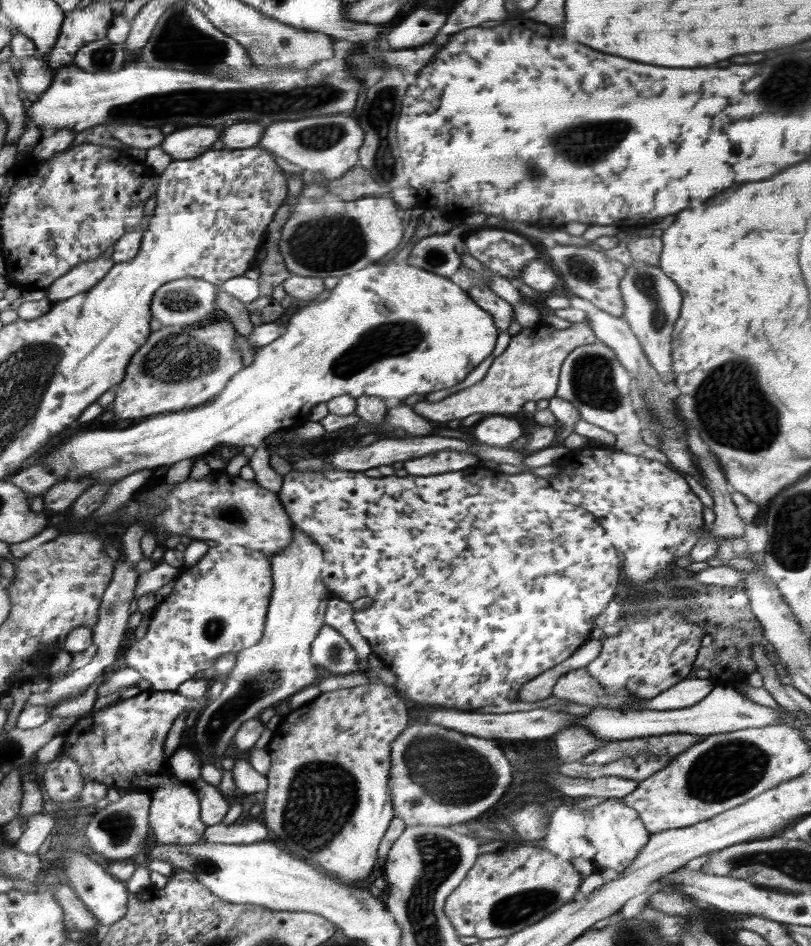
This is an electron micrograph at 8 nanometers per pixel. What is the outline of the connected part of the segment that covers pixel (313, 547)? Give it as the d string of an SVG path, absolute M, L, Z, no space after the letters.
M296 526L292 534L290 546L269 556L273 589L262 638L254 646L237 653L236 664L227 674L222 692L196 719L192 750L203 764L214 764L224 758L226 748L246 720L258 717L268 707L287 702L318 676L311 660L311 644L325 626L324 614L332 593L321 577L325 562L320 546Z

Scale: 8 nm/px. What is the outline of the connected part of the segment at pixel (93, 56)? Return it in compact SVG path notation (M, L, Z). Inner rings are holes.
M108 38L88 43L75 54L72 63L85 72L116 72L126 62L124 43L113 44Z

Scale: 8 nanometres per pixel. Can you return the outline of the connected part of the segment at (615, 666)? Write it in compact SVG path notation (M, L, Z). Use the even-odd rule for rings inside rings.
M660 616L652 618L652 621L640 619L635 624L628 624L619 630L614 636L601 636L602 650L600 654L588 664L588 674L595 678L604 688L616 692L625 688L633 698L654 698L671 686L694 672L694 661L701 649L700 642L706 636L706 629L696 626L696 622L686 622L680 618Z

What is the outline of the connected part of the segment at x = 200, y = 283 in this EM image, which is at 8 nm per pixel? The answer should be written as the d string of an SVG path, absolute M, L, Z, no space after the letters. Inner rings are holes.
M180 278L160 286L151 301L151 314L163 326L200 326L214 317L215 298L220 287L200 278Z

